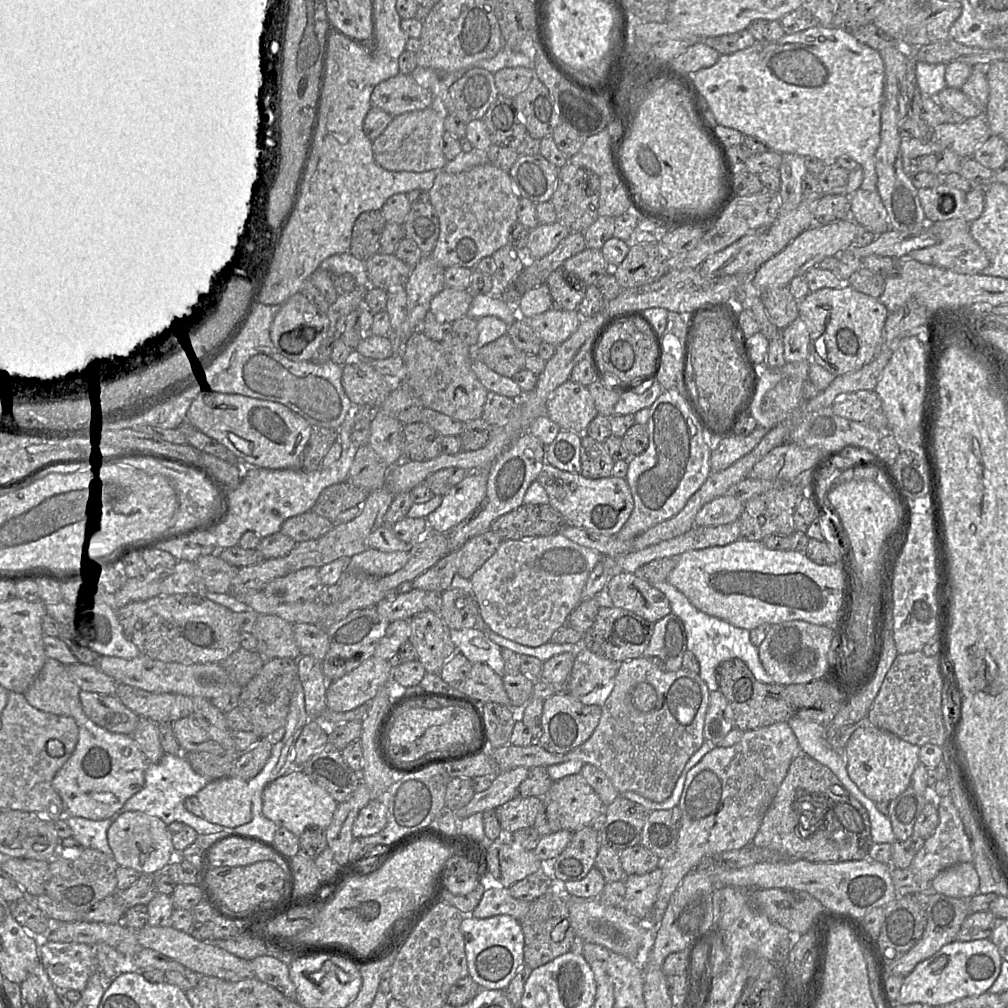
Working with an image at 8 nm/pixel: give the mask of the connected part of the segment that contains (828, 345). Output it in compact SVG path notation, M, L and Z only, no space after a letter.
M844 282L838 288L822 288L798 300L798 313L808 326L808 351L811 357L817 364L838 376L857 371L873 360L882 343L882 331L889 311L878 298L859 292Z

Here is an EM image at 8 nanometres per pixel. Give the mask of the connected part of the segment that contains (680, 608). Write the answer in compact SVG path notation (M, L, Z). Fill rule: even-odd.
M667 581L651 584L667 597L670 602L671 613L679 617L683 622L686 631L687 650L692 652L698 660L700 666L699 676L706 683L710 692L719 690L716 679L718 665L734 658L742 660L756 680L765 684L774 683L759 659L758 647L750 642L750 632L747 629L735 627L724 620L699 611L683 593Z

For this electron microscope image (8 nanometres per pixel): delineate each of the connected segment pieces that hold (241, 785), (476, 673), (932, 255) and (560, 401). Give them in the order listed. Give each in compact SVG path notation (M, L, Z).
M225 777L210 781L201 789L198 798L203 818L225 827L237 827L252 819L248 781Z
M485 663L472 664L467 678L460 685L453 688L469 696L480 706L493 702L512 708L502 677Z
M950 219L928 223L928 226L937 235L939 241L933 246L911 251L907 255L910 259L960 274L981 274L989 266L989 259L985 251L970 233L970 223L962 219Z
M569 379L550 394L546 402L546 415L561 430L582 435L598 415L587 387Z

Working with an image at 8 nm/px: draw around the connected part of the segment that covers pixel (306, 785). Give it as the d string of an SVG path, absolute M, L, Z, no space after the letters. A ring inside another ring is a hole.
M293 768L284 776L269 783L262 793L264 816L297 837L307 828L326 829L333 819L337 806L338 803L333 797L299 768Z

